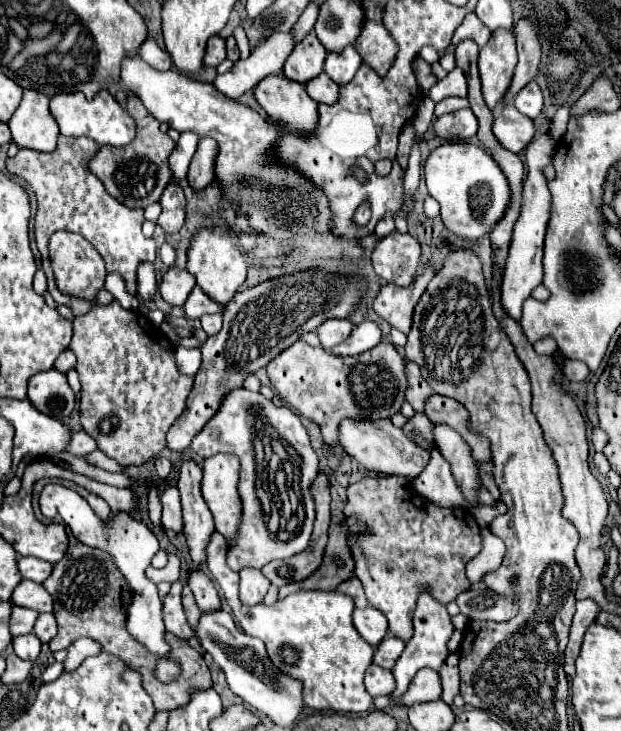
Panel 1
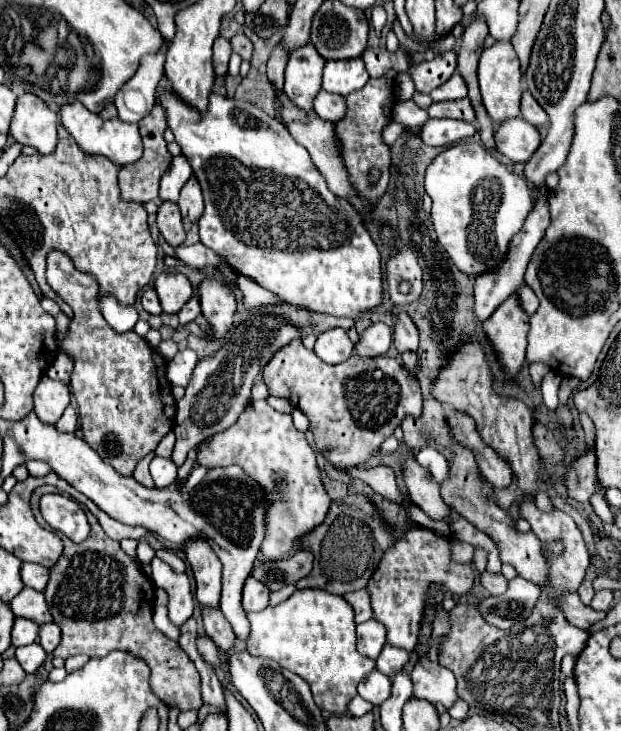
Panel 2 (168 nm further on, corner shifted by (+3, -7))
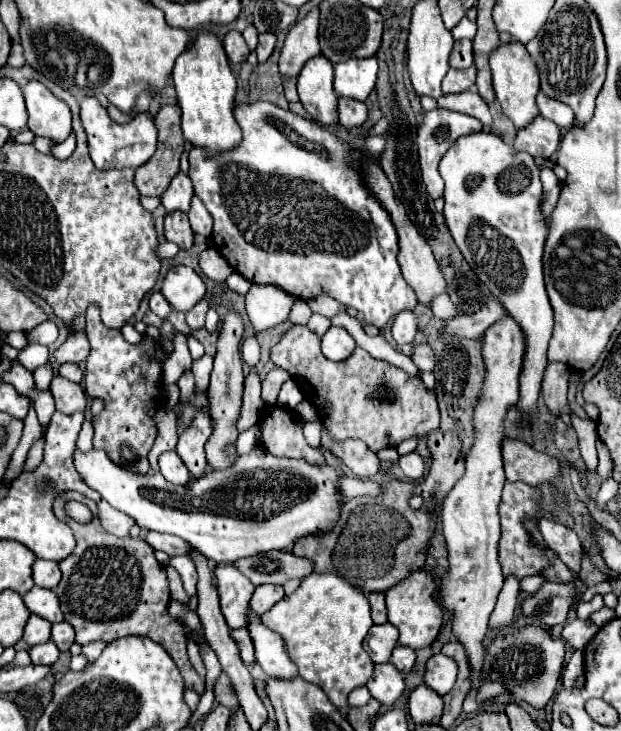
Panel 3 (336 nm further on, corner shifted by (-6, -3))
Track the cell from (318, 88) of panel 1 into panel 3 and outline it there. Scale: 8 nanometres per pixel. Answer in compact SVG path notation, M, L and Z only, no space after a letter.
M338 97L338 123L342 127L360 127L366 121L366 105L348 99L348 97Z

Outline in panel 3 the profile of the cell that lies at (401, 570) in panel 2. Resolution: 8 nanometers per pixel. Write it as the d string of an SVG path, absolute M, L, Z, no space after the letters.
M418 569L394 587L386 591L386 607L388 607L388 621L398 627L400 631L400 645L412 647L412 649L422 649L432 645L432 641L438 637L440 627L442 627L442 607L436 603L436 591L438 585L432 579L432 573L426 569Z

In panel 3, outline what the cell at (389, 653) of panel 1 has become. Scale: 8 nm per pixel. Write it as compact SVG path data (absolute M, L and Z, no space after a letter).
M396 645L394 651L392 651L392 657L390 657L392 665L398 667L398 671L402 673L410 673L414 663L416 663L416 653L410 649L410 647L404 647L404 645Z

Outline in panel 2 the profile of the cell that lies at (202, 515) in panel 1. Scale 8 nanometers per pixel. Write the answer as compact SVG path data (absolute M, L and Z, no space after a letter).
M193 539L185 545L187 561L191 563L197 581L197 601L201 607L217 609L221 599L221 561L205 539Z

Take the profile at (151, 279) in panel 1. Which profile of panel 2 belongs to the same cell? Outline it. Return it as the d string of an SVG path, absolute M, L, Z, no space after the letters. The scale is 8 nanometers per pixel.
M149 287L145 293L143 293L143 297L141 297L141 303L143 303L143 309L149 313L149 315L161 315L161 305L159 305L159 297L157 297L157 293Z

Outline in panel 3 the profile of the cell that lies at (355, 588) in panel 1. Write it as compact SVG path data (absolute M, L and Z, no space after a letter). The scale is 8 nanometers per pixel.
M370 593L368 595L370 607L372 607L372 621L384 623L386 621L386 605L384 605L384 593Z

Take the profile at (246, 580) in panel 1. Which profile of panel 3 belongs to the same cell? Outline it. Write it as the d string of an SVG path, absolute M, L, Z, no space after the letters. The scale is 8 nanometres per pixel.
M258 585L252 599L250 599L250 607L262 615L266 613L272 605L276 605L280 599L284 597L284 589L282 585Z

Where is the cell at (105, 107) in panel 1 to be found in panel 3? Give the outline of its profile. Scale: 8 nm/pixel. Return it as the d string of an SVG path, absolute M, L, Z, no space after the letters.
M84 97L80 101L80 119L88 137L90 157L98 169L136 169L144 165L156 151L156 127L146 113L136 115L136 119L126 125L120 125L110 119L108 111L100 105L96 97Z

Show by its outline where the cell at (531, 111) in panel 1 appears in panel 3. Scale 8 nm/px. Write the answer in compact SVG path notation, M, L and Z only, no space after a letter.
M538 93L536 97L536 105L540 109L540 115L548 121L554 121L558 127L572 127L574 123L574 115L572 115L572 109L564 103L558 103L550 97L546 97L544 93Z

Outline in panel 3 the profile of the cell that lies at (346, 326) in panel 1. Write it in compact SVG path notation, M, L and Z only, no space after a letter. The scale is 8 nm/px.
M330 327L322 337L322 353L330 361L344 361L356 349L356 341L344 327Z

